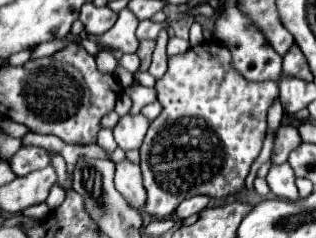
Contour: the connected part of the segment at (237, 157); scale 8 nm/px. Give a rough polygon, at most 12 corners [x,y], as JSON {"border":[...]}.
{"border":[[205,40],[169,56],[145,212],[245,188],[275,82]]}

